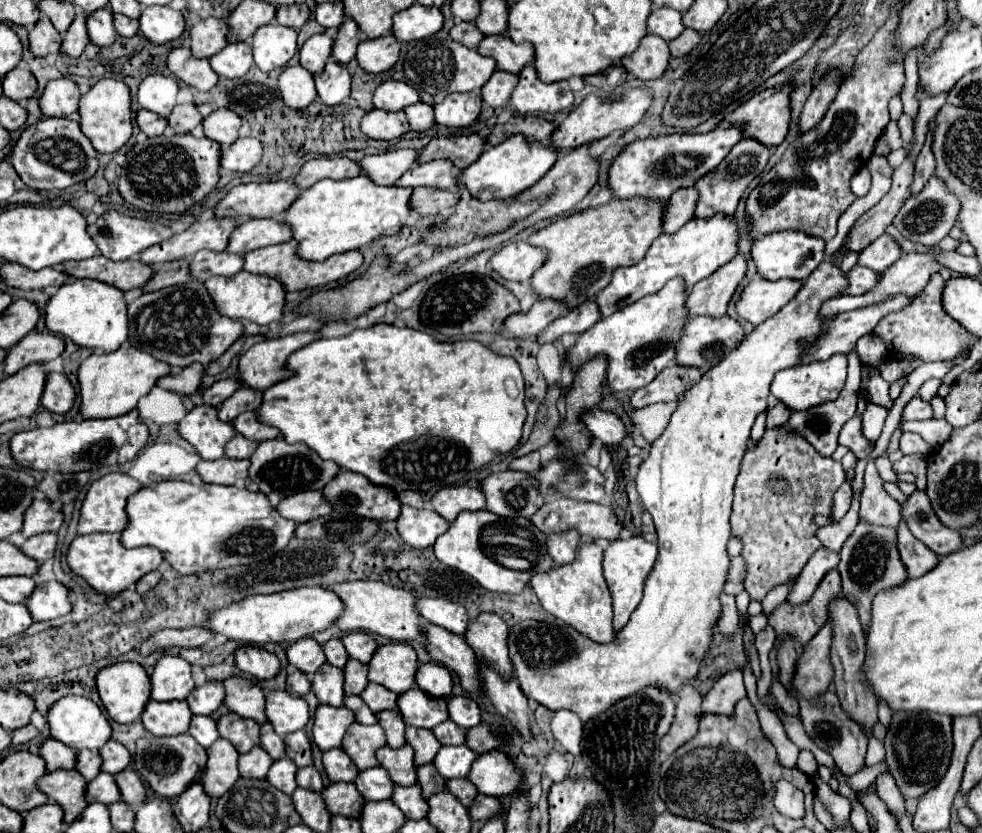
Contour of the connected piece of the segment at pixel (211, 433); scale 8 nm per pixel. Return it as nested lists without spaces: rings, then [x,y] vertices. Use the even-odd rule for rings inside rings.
[[[207,404],[195,406],[195,408],[179,422],[179,426],[177,426],[179,434],[181,434],[187,442],[191,442],[191,444],[195,446],[195,450],[199,452],[199,456],[201,456],[203,460],[223,458],[223,456],[225,456],[225,444],[235,436],[235,428],[231,426],[231,422],[219,420],[217,412],[219,412],[219,410],[217,410],[215,406],[207,406]]]

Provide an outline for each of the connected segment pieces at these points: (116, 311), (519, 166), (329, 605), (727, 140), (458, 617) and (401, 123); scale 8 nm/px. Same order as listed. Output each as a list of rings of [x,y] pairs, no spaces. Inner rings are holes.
[[[69,280],[45,308],[47,328],[63,338],[71,338],[83,348],[93,348],[97,354],[115,352],[127,340],[129,318],[123,290],[99,280]]]
[[[511,136],[497,146],[485,148],[485,152],[479,156],[477,162],[461,170],[459,182],[465,184],[473,196],[479,196],[479,200],[515,198],[521,192],[535,186],[553,168],[557,158],[559,152],[555,152],[551,144],[537,144],[529,142],[525,136]]]
[[[323,586],[313,588],[295,588],[285,592],[275,592],[267,596],[247,596],[239,604],[231,604],[231,608],[215,610],[205,628],[223,634],[231,640],[247,642],[247,644],[267,644],[267,642],[295,642],[305,636],[313,636],[315,632],[327,630],[333,622],[343,614],[343,602],[339,596]]]
[[[717,126],[707,134],[689,134],[677,132],[661,138],[637,140],[623,148],[623,152],[615,158],[609,170],[609,188],[615,198],[631,198],[631,196],[647,196],[669,200],[677,188],[693,186],[701,176],[715,170],[721,160],[729,154],[729,150],[743,138],[743,128],[739,126]]]
[[[417,600],[417,608],[419,614],[431,624],[437,624],[459,636],[467,632],[469,616],[461,604],[453,604],[447,600]]]
[[[373,108],[361,120],[361,132],[373,140],[395,140],[409,130],[403,112],[387,112]]]

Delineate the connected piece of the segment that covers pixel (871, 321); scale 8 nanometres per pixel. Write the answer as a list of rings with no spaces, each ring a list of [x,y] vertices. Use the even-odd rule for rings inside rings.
[[[899,294],[899,296],[891,296],[891,298],[887,298],[887,300],[869,304],[869,306],[865,306],[865,308],[857,308],[857,310],[843,312],[843,314],[835,316],[835,318],[825,326],[827,332],[821,336],[819,344],[805,352],[803,364],[805,364],[805,362],[813,362],[813,360],[827,360],[827,358],[831,358],[833,354],[849,354],[849,352],[853,352],[855,346],[857,346],[857,340],[863,338],[863,336],[869,336],[883,316],[887,316],[887,314],[891,314],[891,312],[903,310],[905,306],[909,306],[909,304],[913,302],[913,298],[915,298],[915,296],[903,296],[903,294]]]

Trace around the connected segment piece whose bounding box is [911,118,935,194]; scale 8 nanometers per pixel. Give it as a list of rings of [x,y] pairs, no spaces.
[[[931,118],[929,124],[927,124],[927,138],[925,138],[925,144],[923,144],[923,148],[917,156],[917,162],[915,162],[915,180],[911,184],[913,194],[917,194],[935,172],[935,156],[933,156],[933,150],[931,150],[933,126],[935,126],[935,118]]]

